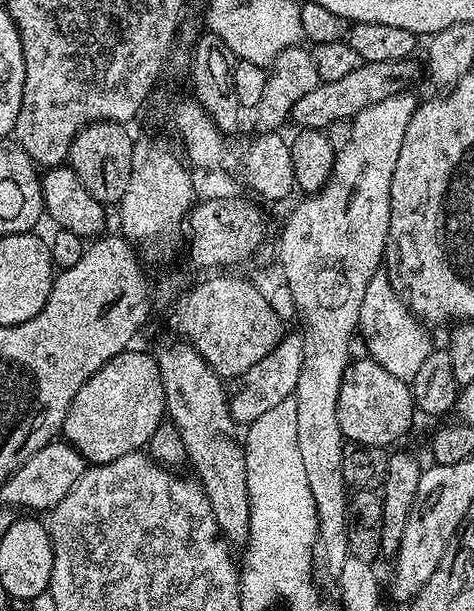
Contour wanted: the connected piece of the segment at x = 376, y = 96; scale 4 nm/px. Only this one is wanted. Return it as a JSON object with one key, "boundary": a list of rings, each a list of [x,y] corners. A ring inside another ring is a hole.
{"boundary":[[[408,58],[398,60],[390,64],[389,62],[369,62],[368,64],[360,62],[350,74],[345,74],[345,78],[337,78],[337,82],[320,82],[313,90],[309,90],[309,94],[305,94],[305,98],[301,98],[297,102],[297,106],[293,106],[291,111],[291,120],[299,123],[300,129],[317,128],[325,130],[333,122],[338,120],[354,120],[357,114],[361,114],[361,110],[365,110],[369,106],[373,106],[377,102],[381,102],[385,98],[395,95],[396,92],[406,92],[412,86],[411,83],[418,78],[419,72],[421,76],[421,64],[418,59]]]}

